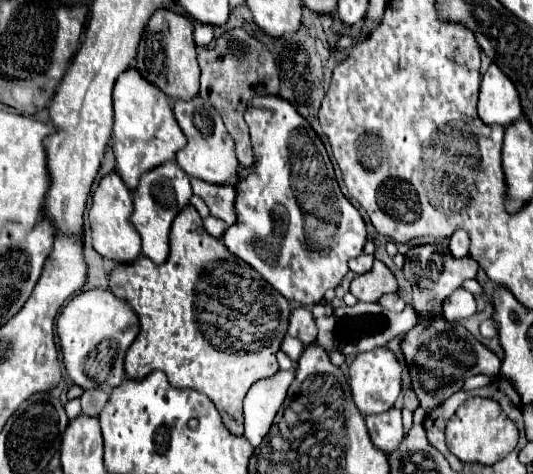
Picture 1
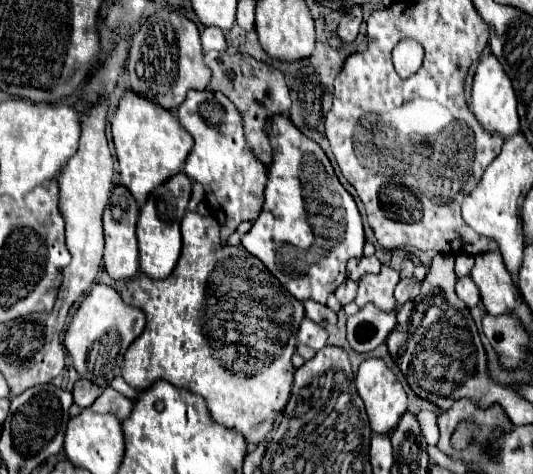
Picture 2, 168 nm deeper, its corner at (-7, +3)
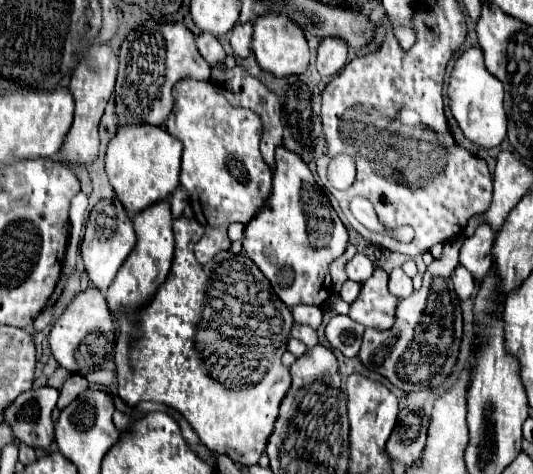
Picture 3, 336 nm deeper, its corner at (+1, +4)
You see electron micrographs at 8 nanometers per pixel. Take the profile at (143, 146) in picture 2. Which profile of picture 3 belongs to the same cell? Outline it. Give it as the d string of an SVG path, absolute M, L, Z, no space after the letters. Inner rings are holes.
M120 125L106 149L106 173L116 197L128 215L136 215L148 205L172 195L178 187L182 145L164 127L154 125Z

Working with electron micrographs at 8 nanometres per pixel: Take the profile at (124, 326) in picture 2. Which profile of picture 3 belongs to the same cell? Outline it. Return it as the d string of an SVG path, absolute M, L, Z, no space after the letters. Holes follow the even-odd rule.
M96 287L78 293L66 307L66 311L60 315L60 319L54 323L48 341L56 361L64 369L78 375L88 375L96 367L100 369L106 361L110 361L110 357L114 355L116 333L114 333L114 317L108 309L104 293L100 293L100 289Z

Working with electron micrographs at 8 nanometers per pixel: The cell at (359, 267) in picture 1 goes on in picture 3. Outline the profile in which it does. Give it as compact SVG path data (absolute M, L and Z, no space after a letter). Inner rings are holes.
M356 253L348 263L346 263L346 275L348 275L348 279L352 279L352 281L366 281L370 275L372 275L372 271L374 271L374 265L372 265L372 261L366 257L366 255L362 255L362 253Z

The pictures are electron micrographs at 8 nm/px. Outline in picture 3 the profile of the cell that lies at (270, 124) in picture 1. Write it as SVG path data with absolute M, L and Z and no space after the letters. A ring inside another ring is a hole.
M284 145L276 147L276 167L272 173L272 193L270 197L264 201L264 207L256 213L256 217L246 225L244 229L244 253L258 265L258 269L270 279L276 295L288 305L288 307L296 307L296 305L322 305L328 297L330 297L330 263L334 259L338 259L348 245L348 231L344 227L344 223L338 219L338 213L330 207L326 193L316 185L314 173L310 171L308 163L298 155L292 153L290 149L286 149ZM306 213L312 213L312 221L318 217L326 219L326 235L322 239L318 239L316 235L312 235L312 249L310 249L310 241L308 241L308 223L306 223Z

